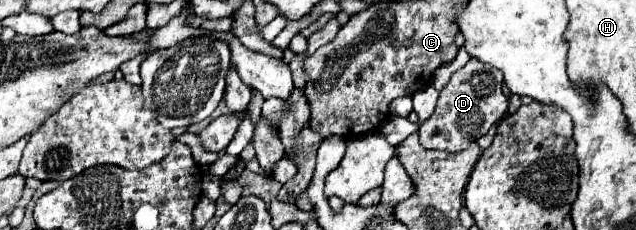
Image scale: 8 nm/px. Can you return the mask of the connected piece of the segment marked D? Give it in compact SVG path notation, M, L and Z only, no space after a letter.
M471 57L463 69L451 75L449 83L439 93L433 115L421 123L421 145L437 151L463 151L471 141L485 135L491 125L503 119L503 115L507 113L507 105L509 101L503 95L501 71L487 67L487 63L479 63L479 59Z

